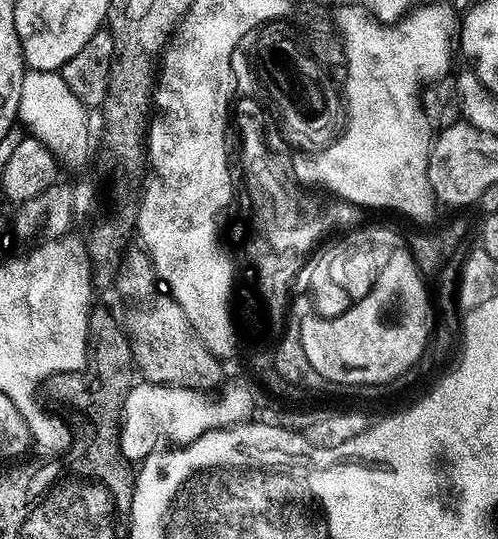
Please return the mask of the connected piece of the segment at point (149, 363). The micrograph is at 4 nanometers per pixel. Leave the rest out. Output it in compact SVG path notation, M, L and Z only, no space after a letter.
M141 246L129 247L125 251L121 273L117 275L115 292L121 295L125 312L129 315L124 317L123 324L133 348L136 371L140 375L142 372L145 375L142 377L151 384L174 384L180 388L192 388L200 394L220 389L223 384L222 361L193 329L185 311L175 302L165 301L160 291L157 269L153 267L148 252Z

